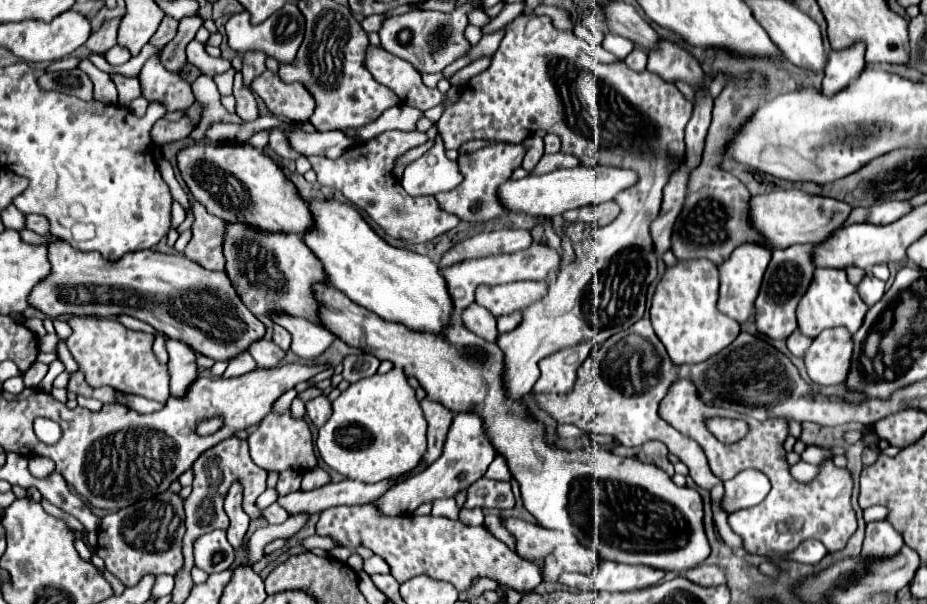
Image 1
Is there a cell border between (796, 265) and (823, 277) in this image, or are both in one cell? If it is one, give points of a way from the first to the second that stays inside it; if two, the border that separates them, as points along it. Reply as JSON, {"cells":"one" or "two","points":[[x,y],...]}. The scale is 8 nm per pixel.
{"cells":"two","points":[[797,329],[796,308],[802,296],[806,293],[808,286],[810,286],[816,268]]}

